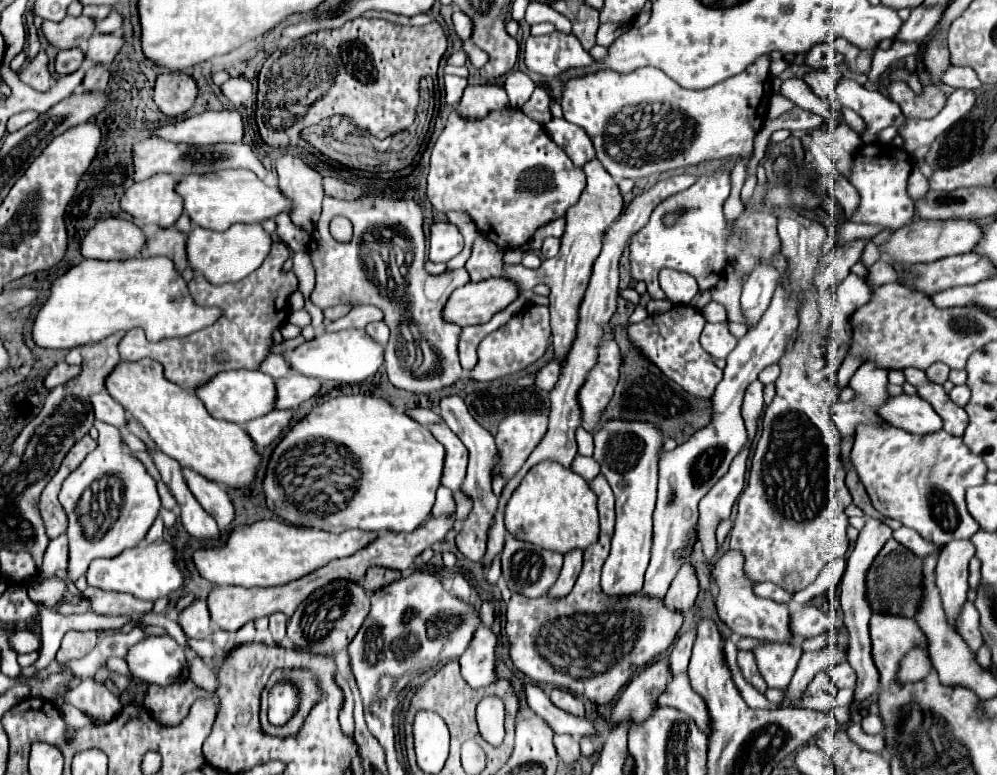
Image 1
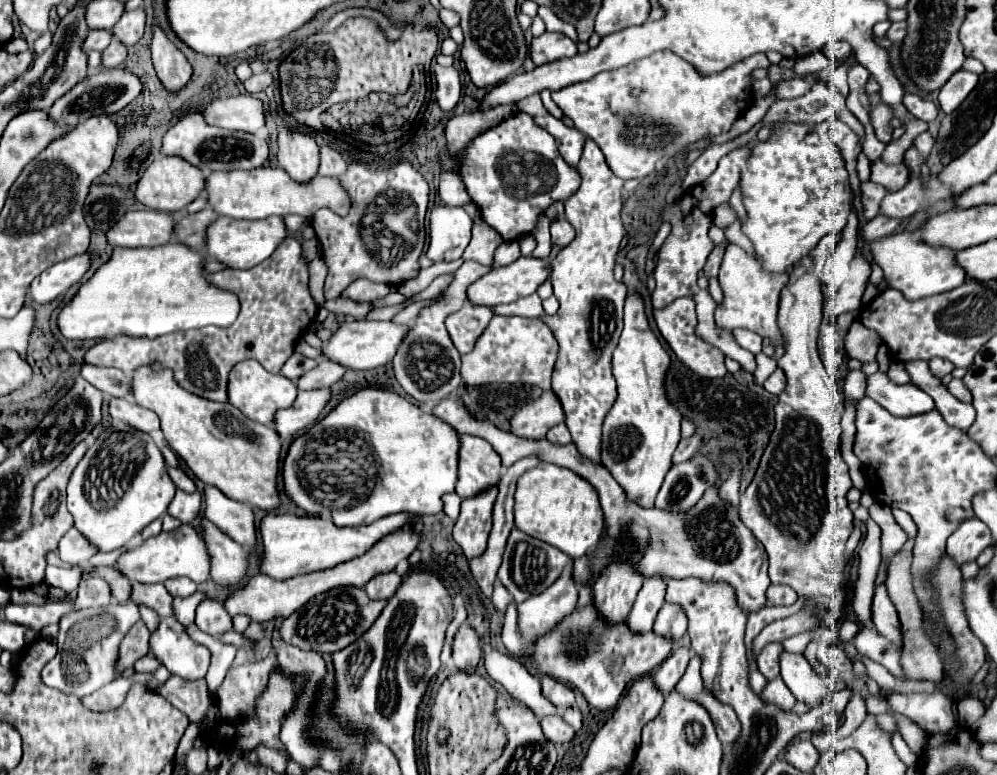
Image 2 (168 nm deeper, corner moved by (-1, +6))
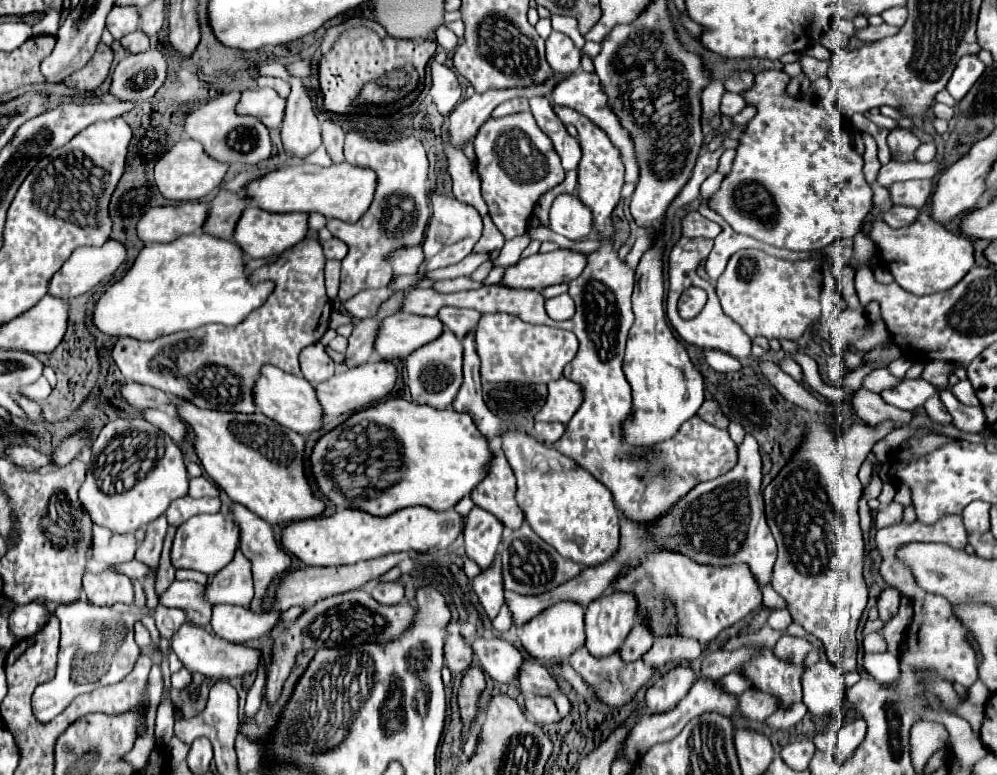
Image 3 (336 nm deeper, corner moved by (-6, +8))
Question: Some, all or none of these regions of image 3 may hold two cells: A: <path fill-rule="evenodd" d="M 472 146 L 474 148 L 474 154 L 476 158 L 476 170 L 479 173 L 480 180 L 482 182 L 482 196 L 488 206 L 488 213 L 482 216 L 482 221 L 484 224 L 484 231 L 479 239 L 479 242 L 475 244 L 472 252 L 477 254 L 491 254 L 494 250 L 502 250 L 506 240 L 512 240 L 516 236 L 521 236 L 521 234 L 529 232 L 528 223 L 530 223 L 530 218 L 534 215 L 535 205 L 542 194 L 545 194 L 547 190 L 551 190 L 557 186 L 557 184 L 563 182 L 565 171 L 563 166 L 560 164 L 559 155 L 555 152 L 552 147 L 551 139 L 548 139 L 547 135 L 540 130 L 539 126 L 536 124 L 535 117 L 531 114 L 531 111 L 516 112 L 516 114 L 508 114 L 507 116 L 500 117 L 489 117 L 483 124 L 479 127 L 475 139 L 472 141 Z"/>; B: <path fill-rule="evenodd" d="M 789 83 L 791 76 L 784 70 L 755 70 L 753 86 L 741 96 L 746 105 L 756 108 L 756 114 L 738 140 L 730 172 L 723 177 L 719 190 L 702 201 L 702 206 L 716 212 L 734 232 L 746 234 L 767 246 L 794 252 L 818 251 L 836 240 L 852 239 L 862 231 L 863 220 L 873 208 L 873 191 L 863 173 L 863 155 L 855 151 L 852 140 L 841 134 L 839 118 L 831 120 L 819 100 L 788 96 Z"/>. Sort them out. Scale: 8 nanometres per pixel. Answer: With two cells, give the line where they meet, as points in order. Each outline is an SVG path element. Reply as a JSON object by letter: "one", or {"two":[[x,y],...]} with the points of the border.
{"A":{"two":[[488,213],[494,225],[506,239]]},"B":"one"}

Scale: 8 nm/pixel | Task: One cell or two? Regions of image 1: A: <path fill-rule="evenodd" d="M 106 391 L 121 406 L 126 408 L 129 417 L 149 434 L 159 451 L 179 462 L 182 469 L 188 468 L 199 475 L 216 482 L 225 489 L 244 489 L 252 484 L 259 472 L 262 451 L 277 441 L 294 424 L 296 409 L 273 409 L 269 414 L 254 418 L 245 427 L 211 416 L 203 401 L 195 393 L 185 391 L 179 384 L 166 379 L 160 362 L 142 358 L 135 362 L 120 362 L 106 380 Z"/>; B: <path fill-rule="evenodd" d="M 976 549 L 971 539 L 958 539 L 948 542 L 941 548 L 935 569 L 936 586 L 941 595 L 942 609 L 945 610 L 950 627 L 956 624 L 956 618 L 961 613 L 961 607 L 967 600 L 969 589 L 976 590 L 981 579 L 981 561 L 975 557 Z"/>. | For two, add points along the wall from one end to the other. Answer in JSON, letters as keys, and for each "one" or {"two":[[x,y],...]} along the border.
{"A":{"two":[[244,427],[246,433],[261,451]]},"B":{"two":[[974,557],[967,566],[967,584],[970,588]]}}

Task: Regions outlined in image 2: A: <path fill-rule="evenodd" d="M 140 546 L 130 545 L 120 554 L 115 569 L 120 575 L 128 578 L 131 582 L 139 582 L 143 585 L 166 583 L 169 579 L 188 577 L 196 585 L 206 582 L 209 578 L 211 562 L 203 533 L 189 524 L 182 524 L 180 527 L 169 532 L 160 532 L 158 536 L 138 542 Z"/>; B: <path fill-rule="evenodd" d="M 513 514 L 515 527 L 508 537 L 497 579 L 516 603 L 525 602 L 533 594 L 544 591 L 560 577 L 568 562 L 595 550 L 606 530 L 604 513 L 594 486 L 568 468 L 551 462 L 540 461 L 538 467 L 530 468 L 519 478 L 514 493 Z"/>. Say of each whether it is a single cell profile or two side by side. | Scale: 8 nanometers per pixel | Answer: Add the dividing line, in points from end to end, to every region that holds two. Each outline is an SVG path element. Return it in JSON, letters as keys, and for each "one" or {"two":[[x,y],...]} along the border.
{"A":"one","B":{"two":[[514,527],[561,549],[572,559]]}}

